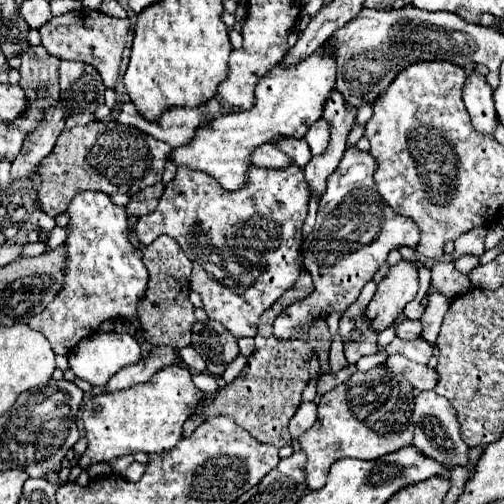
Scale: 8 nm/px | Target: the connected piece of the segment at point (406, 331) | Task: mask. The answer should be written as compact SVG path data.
M404 320L397 328L397 336L403 339L416 339L421 335L422 324L420 320Z

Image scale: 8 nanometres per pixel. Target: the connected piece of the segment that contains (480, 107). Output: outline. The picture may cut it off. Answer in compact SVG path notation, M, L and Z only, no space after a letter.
M471 73L465 79L463 103L471 117L471 123L481 133L493 133L497 125L497 113L493 103L493 89L487 85L485 77Z

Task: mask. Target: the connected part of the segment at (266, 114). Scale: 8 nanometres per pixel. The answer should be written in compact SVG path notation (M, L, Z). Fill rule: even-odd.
M323 43L307 59L285 67L277 63L269 75L265 75L255 87L257 103L249 111L227 113L215 117L205 131L179 149L173 149L169 159L175 165L197 167L219 181L225 191L239 191L249 183L247 169L251 167L251 153L265 143L275 143L281 137L301 139L307 129L323 115L323 105L329 93L335 89L335 47Z

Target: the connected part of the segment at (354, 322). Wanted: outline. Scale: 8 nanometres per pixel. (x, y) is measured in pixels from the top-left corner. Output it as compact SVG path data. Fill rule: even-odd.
M369 281L361 289L353 307L349 307L349 311L345 311L341 317L339 335L345 335L343 339L345 339L347 363L357 363L359 357L377 353L377 337L369 335L369 327L365 327L365 323L361 323L361 311L365 311L365 307L369 305L371 297L375 295L375 289L377 289L377 283Z

